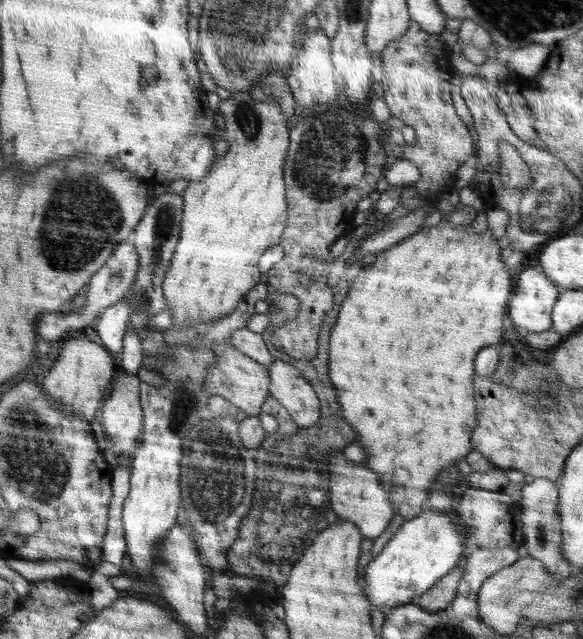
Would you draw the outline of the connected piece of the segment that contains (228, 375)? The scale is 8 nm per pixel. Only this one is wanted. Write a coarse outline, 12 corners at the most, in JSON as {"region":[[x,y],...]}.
{"region":[[218,344],[204,389],[248,416],[270,395],[268,368]]}

